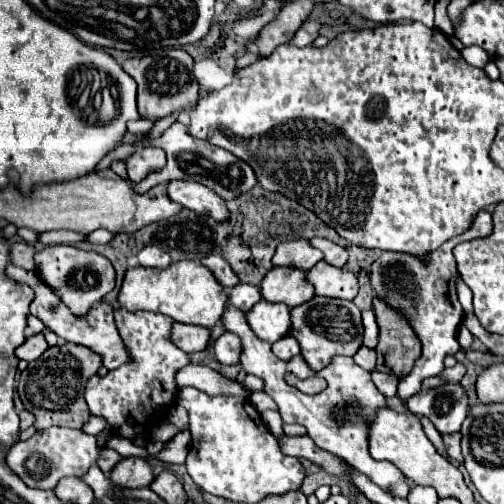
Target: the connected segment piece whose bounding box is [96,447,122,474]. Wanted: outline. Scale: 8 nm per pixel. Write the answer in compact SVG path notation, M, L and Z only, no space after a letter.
M106 447L106 449L102 449L102 451L100 451L100 457L98 457L98 461L96 461L96 463L98 467L107 474L112 470L112 467L120 461L120 459L122 459L122 457L120 457L114 449L108 449L108 447Z

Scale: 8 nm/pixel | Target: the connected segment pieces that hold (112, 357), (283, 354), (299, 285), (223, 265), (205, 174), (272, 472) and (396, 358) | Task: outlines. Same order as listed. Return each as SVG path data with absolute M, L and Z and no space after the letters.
M8 265L8 277L12 277L14 281L22 281L22 283L28 283L36 297L30 305L30 311L34 317L38 317L50 331L54 331L58 337L62 337L64 341L68 343L76 343L76 345L84 345L88 349L92 349L94 353L98 353L102 357L102 365L106 369L116 369L120 365L124 365L128 361L128 353L124 351L124 343L116 331L116 325L114 325L114 317L112 317L112 305L108 303L96 303L84 317L78 317L78 315L72 315L68 311L68 307L60 301L60 297L56 297L56 293L44 285L44 281L40 281L38 273L36 271L28 271L28 269L22 269L18 265Z
M286 335L286 337L278 339L278 341L272 345L272 351L274 351L274 355L276 355L278 359L288 361L288 359L292 359L294 355L300 353L300 345L298 345L298 341L296 341L292 335Z
M274 267L260 285L262 295L270 303L286 303L288 307L302 305L314 297L314 287L306 281L304 269Z
M208 255L208 257L204 257L202 265L206 265L226 289L232 289L234 285L240 283L238 277L236 277L236 273L232 273L232 267L228 265L228 261L224 261L224 257L220 257L220 255Z
M182 123L170 125L160 137L152 139L148 145L164 149L168 161L166 161L166 167L160 173L154 173L154 175L146 177L144 181L138 183L138 187L134 187L134 191L138 195L150 191L152 185L156 185L156 183L166 183L166 181L172 181L172 179L198 181L198 183L210 187L212 191L216 191L222 199L236 199L238 195L242 195L242 193L250 191L254 185L258 185L252 167L248 167L244 161L234 157L230 151L214 147L208 141L202 141L202 139L196 139L196 137L188 135L186 127Z
M182 387L178 403L186 407L192 431L186 471L202 491L238 503L256 503L268 495L284 495L300 489L306 477L300 459L280 451L276 437L246 397L210 397L196 387Z
M374 297L374 311L380 327L376 369L402 379L408 375L416 357L420 355L420 339L416 337L412 325L408 325L408 321L404 321L396 309L384 305L380 297Z

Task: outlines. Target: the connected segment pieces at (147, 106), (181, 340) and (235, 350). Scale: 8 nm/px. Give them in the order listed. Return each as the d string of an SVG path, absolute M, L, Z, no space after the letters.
M168 49L160 55L144 55L126 59L122 69L138 83L138 111L140 117L162 119L174 111L188 111L198 101L198 81L192 73L194 59L182 49Z
M176 323L172 327L172 341L186 353L204 351L210 343L210 337L212 337L212 331L206 327L196 327L186 323Z
M222 333L216 341L214 341L214 353L218 357L220 363L224 365L236 365L240 363L240 349L242 349L242 341L240 337L236 337L234 333Z

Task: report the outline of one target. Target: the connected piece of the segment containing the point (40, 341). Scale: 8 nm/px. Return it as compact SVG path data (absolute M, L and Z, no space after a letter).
M34 335L34 337L28 337L18 349L16 349L16 357L18 359L24 359L24 361L32 361L32 359L38 359L44 351L48 349L48 343L44 339L44 335Z

